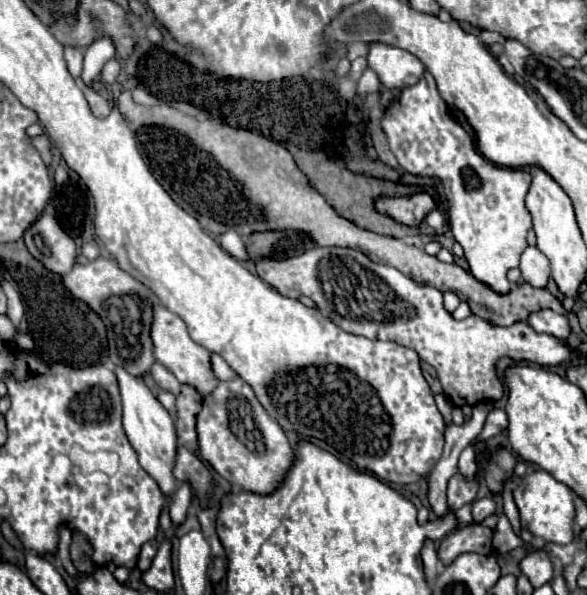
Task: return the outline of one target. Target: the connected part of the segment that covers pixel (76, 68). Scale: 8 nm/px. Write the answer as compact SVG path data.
M66 47L64 49L64 59L66 59L66 65L68 65L68 71L72 77L78 77L82 73L82 49L78 47Z

